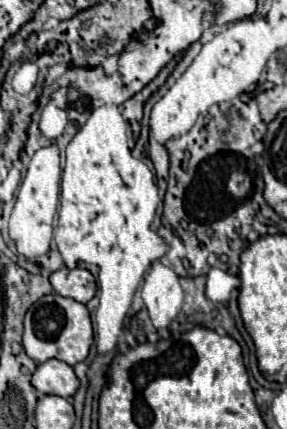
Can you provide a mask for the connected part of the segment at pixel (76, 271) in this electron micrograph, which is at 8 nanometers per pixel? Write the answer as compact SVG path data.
M63 266L57 272L53 272L49 280L51 280L51 286L57 294L73 298L81 304L87 304L97 292L95 278L85 268L73 268L71 270L71 268Z

